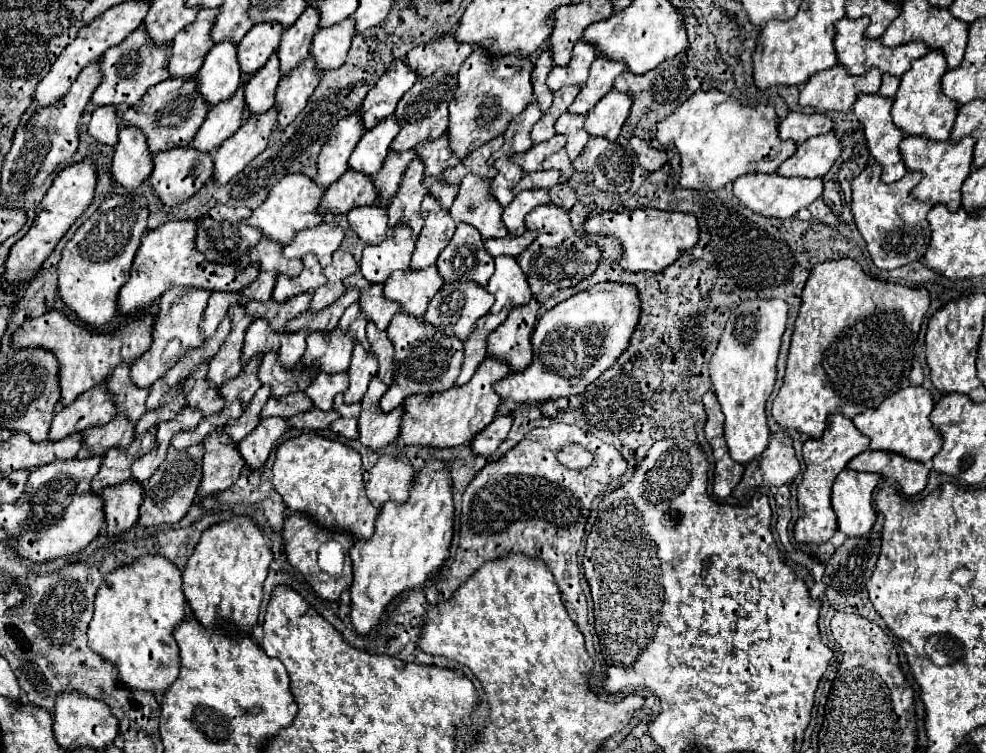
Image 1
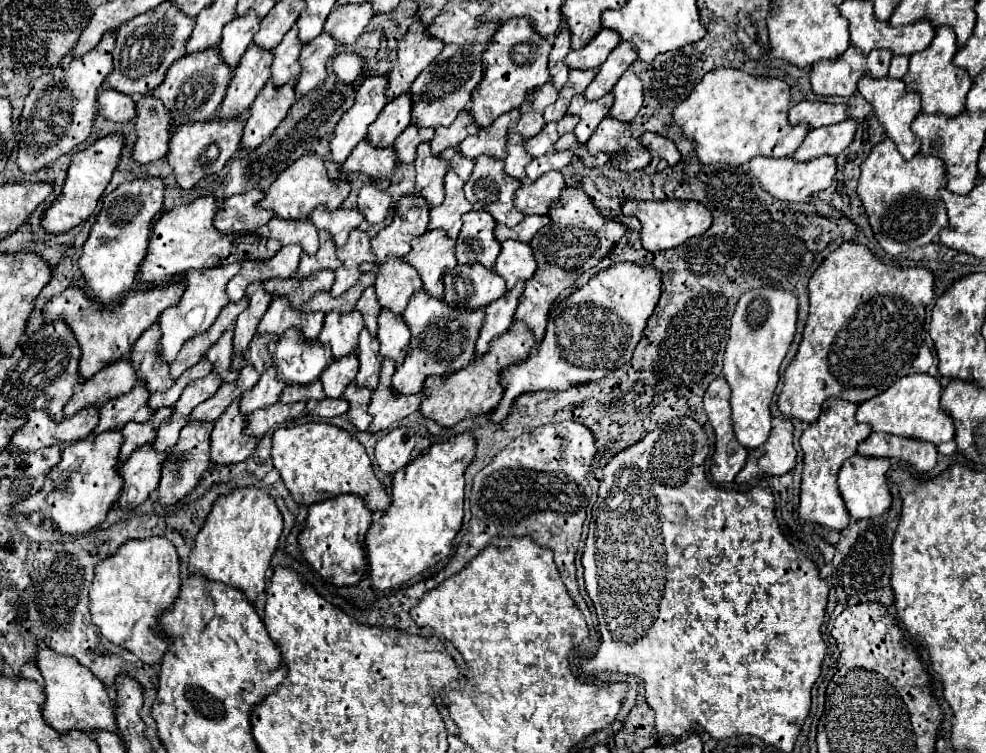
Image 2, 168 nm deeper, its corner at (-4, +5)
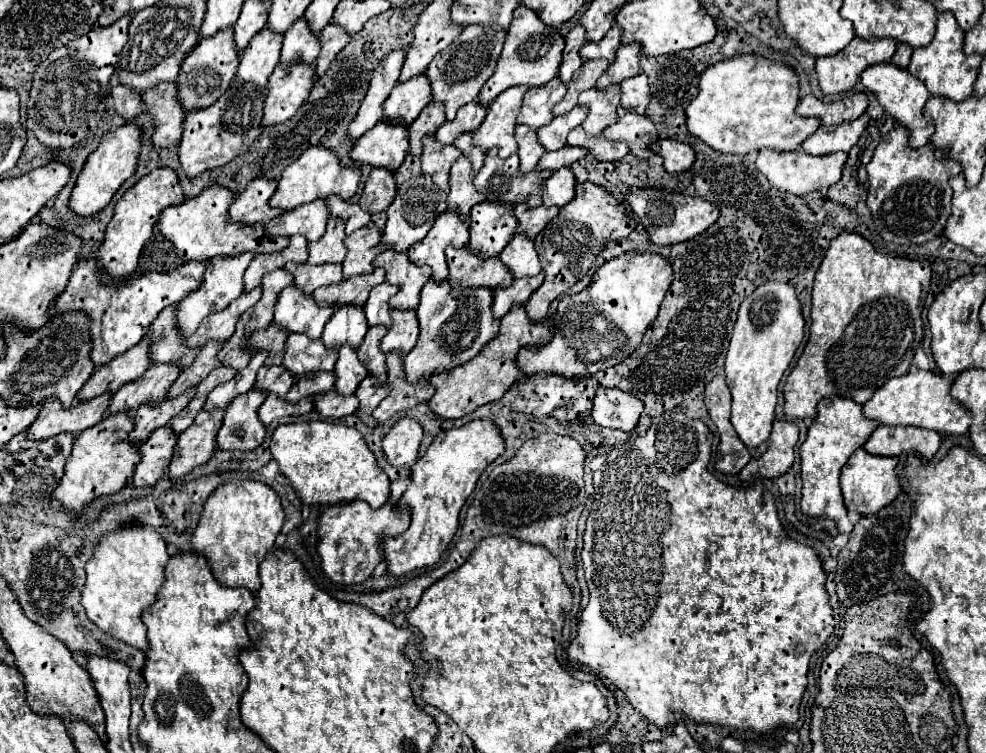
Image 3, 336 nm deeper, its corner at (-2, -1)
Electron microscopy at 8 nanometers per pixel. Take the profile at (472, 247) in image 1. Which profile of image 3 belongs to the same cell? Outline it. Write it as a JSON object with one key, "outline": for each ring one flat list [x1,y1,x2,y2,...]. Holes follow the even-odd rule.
{"outline":[[480,202,470,210,470,248,482,258,498,256,518,228,514,204]]}

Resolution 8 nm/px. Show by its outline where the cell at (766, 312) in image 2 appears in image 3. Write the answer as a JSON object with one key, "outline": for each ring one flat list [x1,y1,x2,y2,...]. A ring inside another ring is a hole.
{"outline":[[764,282,750,294,740,310,726,356,726,384,732,392,732,424,748,448,768,440,774,408,778,402,778,382,790,366,794,352,804,338,804,318,796,290,786,282]]}

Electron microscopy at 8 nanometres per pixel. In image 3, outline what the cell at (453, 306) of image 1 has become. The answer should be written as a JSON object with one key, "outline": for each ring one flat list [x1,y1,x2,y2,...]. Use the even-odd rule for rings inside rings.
{"outline":[[466,246,446,248,446,260,448,260,448,282,454,288,454,294,460,292,466,286,488,286,488,288,500,288,506,284,512,284,514,276,506,264,498,260,498,256,482,260,476,252,472,252]]}

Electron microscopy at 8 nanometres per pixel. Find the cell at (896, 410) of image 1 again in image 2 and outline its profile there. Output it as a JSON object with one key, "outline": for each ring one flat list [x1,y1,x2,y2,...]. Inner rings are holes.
{"outline":[[912,374,894,382,884,394,870,398,858,406,856,420,872,426,874,432,886,432,902,438,916,438,934,446,950,442,954,438,954,420,940,408,940,382,930,374]]}

